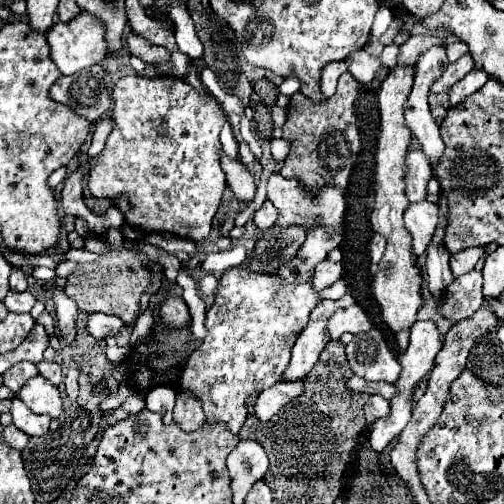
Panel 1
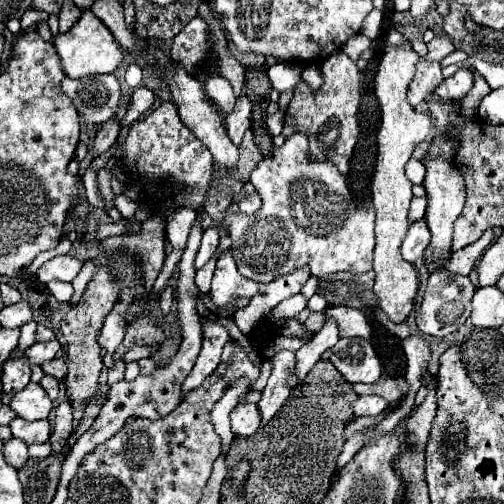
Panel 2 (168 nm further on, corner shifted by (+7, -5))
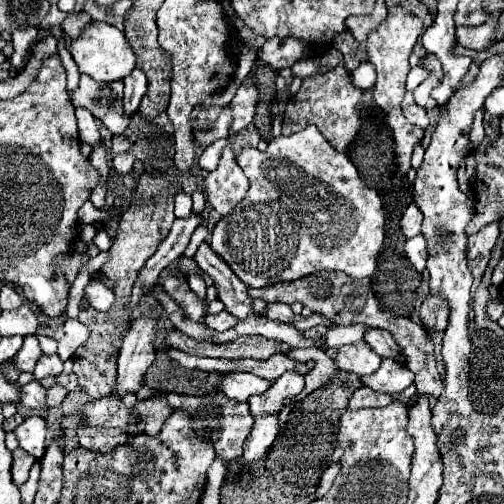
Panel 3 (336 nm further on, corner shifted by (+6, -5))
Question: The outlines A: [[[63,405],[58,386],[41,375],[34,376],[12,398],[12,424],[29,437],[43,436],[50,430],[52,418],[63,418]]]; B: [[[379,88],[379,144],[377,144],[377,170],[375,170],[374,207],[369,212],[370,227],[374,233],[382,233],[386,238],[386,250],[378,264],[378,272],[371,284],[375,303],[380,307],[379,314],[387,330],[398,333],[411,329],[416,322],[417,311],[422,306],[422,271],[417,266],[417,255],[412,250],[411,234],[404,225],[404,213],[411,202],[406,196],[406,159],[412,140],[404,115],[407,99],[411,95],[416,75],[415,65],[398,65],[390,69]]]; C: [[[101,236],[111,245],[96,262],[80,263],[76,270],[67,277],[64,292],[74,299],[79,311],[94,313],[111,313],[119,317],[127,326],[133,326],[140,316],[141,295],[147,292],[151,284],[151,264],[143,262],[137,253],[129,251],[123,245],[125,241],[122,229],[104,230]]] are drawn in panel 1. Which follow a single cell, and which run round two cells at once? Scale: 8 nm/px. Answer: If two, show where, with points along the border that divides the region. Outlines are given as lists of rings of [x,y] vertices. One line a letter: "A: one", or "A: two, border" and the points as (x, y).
A: two, border (15, 397), (18, 397), (35, 413), (46, 414), (51, 418)
B: one
C: one

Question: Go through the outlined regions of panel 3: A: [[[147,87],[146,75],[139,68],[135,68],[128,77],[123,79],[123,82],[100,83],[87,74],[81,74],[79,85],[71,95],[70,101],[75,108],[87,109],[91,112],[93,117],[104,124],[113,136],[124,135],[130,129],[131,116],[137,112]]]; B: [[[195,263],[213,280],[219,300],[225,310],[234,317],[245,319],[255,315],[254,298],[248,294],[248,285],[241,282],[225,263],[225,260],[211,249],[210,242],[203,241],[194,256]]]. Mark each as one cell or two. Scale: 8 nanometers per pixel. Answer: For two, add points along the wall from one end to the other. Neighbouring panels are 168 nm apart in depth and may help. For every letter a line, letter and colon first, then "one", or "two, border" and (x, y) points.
A: two, border (123, 82), (123, 109), (131, 115)
B: one

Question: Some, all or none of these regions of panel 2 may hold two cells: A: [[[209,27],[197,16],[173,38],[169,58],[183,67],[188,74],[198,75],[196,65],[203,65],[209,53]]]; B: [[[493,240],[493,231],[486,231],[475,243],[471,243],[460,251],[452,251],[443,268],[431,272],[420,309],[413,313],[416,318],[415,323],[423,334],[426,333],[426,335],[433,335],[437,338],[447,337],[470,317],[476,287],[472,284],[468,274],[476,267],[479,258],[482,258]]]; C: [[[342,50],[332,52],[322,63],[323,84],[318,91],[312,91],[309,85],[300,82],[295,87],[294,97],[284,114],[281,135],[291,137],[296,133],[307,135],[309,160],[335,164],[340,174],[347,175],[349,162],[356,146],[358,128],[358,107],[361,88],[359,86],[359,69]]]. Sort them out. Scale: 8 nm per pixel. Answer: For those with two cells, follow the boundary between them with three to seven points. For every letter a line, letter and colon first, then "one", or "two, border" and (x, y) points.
A: one
B: two, border (443, 267), (448, 272), (467, 276)
C: one

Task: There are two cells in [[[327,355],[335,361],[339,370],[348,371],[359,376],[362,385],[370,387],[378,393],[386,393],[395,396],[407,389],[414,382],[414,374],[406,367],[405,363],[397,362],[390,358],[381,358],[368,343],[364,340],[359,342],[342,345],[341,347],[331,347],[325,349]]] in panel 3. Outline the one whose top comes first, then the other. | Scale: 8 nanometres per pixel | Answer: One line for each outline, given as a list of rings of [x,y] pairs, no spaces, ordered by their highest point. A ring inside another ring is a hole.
[[[364,340],[325,350],[339,370],[354,373],[359,378],[375,373],[382,363],[382,358]]]
[[[382,358],[382,363],[371,375],[360,377],[362,385],[378,393],[395,396],[414,382],[414,374],[405,363],[390,358]]]

